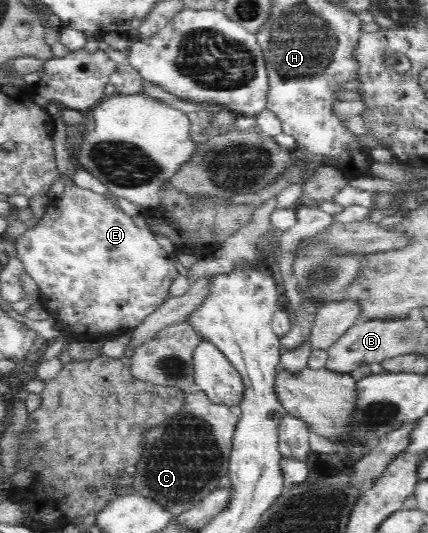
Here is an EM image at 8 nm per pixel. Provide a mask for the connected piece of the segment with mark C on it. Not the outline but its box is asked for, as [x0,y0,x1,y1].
[124,390,242,517]

